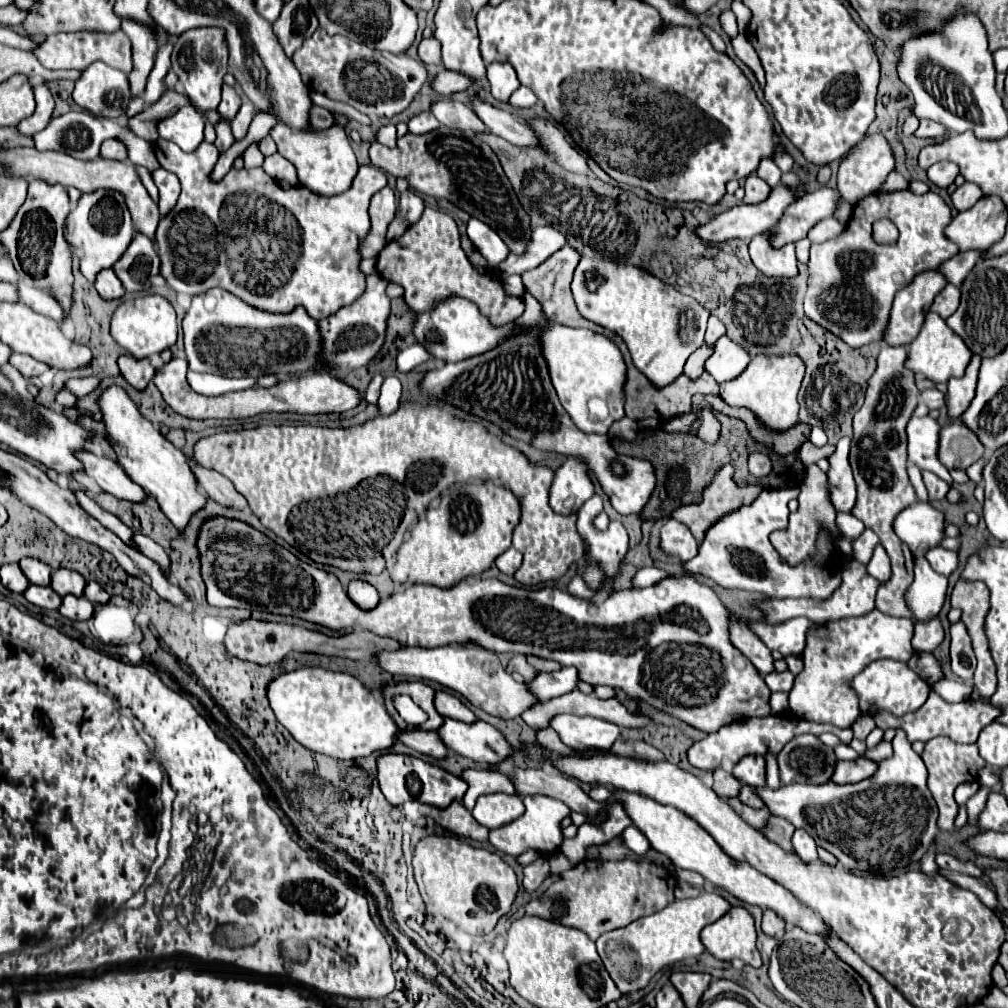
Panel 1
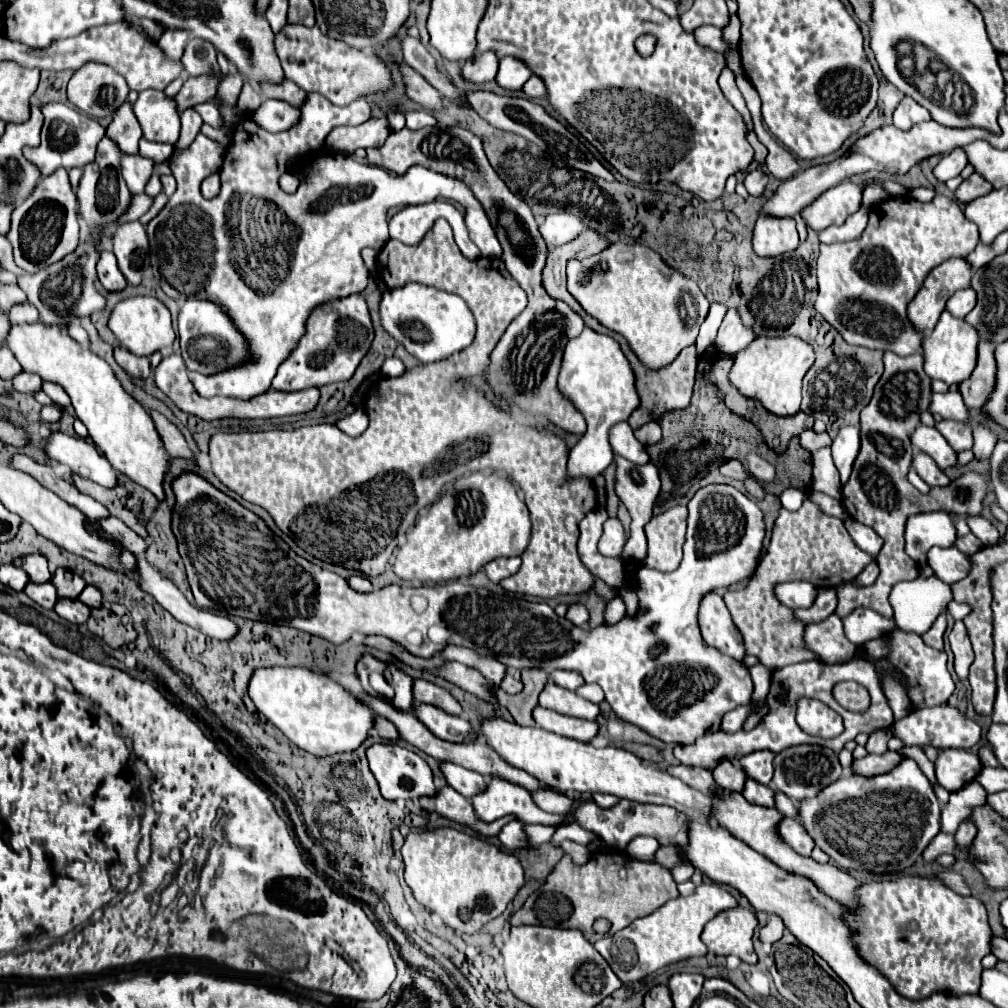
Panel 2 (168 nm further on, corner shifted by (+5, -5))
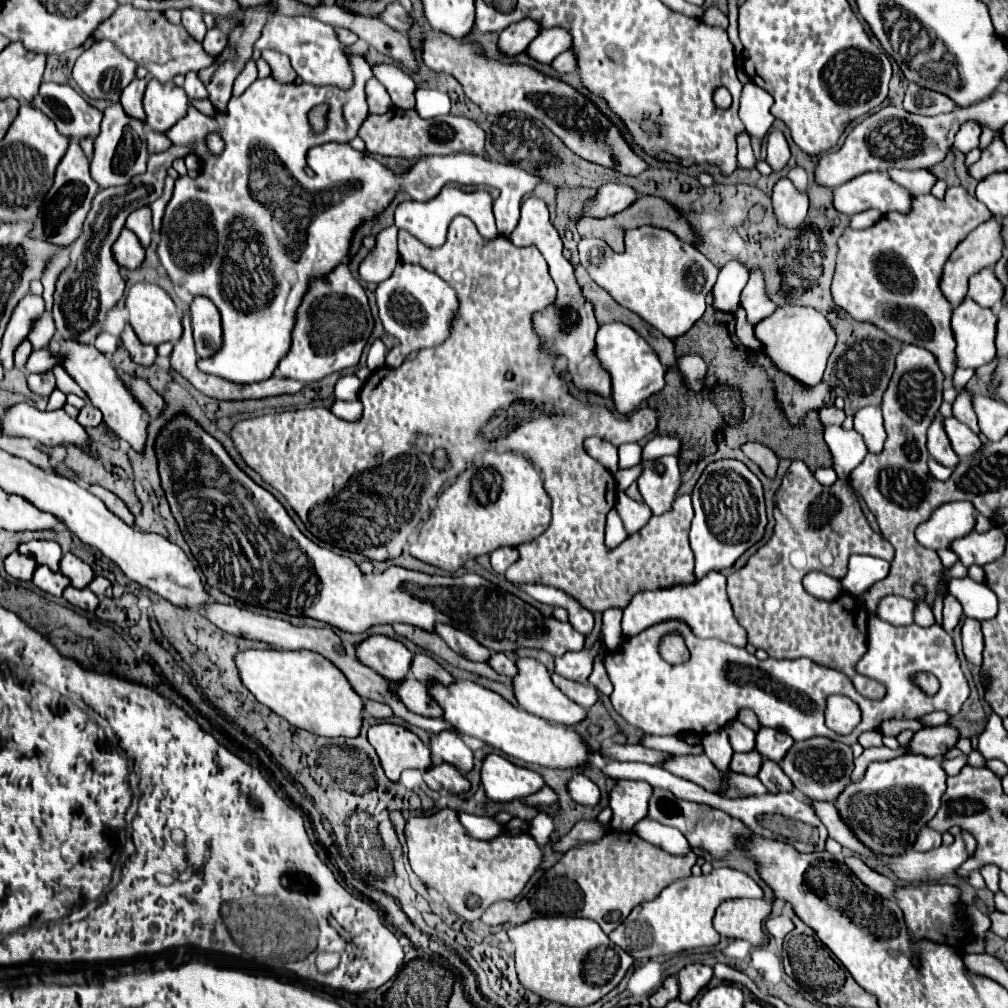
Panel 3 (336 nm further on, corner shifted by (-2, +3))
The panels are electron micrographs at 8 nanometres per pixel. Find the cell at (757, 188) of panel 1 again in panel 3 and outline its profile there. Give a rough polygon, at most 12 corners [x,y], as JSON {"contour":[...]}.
{"contour":[[781,132],[767,136],[767,164],[781,172],[789,146]]}

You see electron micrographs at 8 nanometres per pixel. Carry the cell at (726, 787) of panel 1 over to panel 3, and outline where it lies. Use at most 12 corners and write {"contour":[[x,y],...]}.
{"contour":[[751,750],[733,754],[731,772],[757,776],[761,756]]}

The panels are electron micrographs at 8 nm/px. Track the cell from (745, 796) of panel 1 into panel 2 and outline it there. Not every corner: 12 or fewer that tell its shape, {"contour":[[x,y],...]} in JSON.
{"contour":[[752,778],[746,780],[744,796],[752,804],[774,806],[774,790]]}

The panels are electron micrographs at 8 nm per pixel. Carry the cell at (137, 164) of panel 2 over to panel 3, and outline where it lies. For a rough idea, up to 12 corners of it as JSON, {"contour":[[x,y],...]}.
{"contour":[[147,130],[147,154],[165,152],[171,146],[165,134]]}

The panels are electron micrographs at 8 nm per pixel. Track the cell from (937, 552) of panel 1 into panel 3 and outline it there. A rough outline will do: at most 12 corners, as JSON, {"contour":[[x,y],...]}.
{"contour":[[1003,528],[975,530],[951,542],[951,552],[969,568],[1003,554]]}

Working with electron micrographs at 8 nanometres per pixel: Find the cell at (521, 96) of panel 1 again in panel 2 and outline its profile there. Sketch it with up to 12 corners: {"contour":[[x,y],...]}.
{"contour":[[532,76],[524,84],[524,94],[530,98],[546,96],[544,80]]}

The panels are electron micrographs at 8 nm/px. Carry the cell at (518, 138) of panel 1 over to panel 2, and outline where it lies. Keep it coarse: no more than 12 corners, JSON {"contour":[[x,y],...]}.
{"contour":[[418,38],[402,40],[404,62],[450,100],[460,92],[438,72]]}

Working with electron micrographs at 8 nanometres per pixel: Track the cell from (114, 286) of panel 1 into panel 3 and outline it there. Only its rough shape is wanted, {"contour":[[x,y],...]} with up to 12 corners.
{"contour":[[121,230],[113,258],[121,268],[139,268],[145,258],[137,236]]}

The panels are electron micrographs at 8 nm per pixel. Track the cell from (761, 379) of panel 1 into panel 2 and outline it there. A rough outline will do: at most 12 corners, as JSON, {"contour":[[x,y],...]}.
{"contour":[[758,336],[734,356],[730,382],[776,416],[800,410],[814,350]]}

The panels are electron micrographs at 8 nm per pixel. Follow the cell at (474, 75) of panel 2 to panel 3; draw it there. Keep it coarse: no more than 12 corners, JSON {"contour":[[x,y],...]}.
{"contour":[[533,20],[511,24],[499,34],[503,56],[521,54],[539,34]]}

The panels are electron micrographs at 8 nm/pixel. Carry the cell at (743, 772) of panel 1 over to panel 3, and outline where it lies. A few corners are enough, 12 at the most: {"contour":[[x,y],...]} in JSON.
{"contour":[[773,728],[757,732],[755,750],[781,762],[793,740]]}

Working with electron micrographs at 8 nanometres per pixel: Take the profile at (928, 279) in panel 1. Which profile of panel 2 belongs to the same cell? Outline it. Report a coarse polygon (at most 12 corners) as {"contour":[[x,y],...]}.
{"contour":[[966,258],[936,266],[908,304],[910,322],[932,332],[948,296],[970,286]]}

